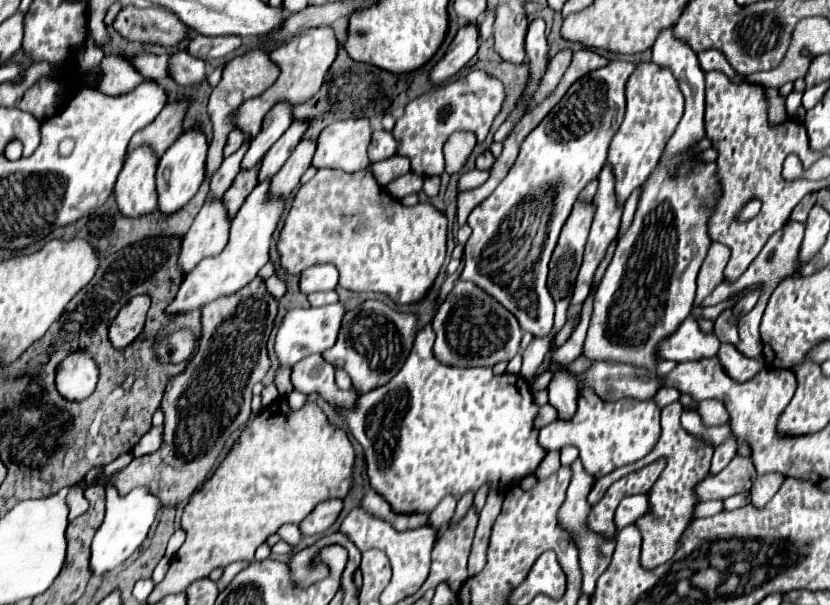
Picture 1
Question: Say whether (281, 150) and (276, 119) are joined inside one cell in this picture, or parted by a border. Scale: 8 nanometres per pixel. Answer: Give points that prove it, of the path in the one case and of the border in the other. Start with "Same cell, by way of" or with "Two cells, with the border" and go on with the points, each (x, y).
Two cells, with the border (262, 161), (269, 148), (283, 136), (294, 121)

